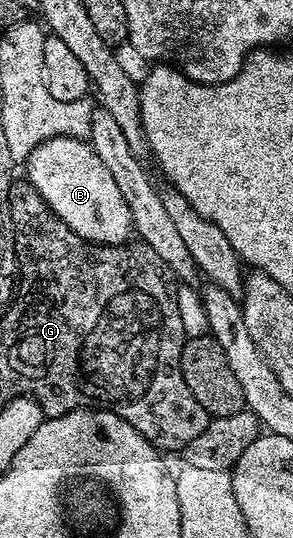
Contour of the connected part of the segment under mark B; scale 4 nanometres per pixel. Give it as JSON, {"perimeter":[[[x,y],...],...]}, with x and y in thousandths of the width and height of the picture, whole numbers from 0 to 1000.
{"perimeter":[[[188,253],[177,260],[140,264],[126,279],[85,301],[89,335],[119,348],[126,361],[181,390],[188,403],[249,435],[263,435],[276,444],[297,446],[311,454],[399,454],[430,455],[451,444],[461,414],[440,398],[440,383],[427,383],[427,361],[413,361],[399,338],[386,338],[386,323],[358,310],[358,301],[324,281],[311,277],[307,266],[294,258],[266,253]]]}

